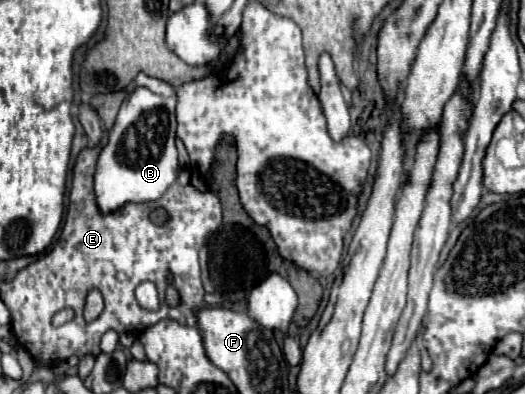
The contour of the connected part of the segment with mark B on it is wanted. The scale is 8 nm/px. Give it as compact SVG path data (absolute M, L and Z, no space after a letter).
M139 73L135 89L121 103L117 121L109 133L109 143L99 155L95 173L95 195L103 213L115 211L125 203L157 201L175 183L179 173L175 149L175 87L163 79Z

